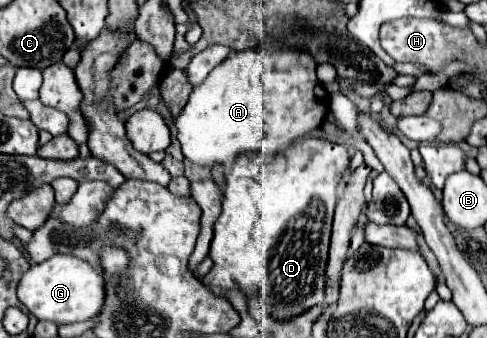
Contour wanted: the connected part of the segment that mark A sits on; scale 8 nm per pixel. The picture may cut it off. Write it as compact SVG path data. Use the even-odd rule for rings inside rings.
M271 40L257 50L231 54L221 66L217 66L217 70L213 70L213 74L209 74L205 84L201 84L197 90L191 92L187 106L175 120L177 140L181 142L183 156L189 162L203 168L211 168L217 164L231 166L235 158L241 154L263 152L273 156L279 150L285 150L287 146L291 146L295 140L321 128L329 110L329 94L317 80L315 66L317 64L313 62L313 58L309 58L307 52L297 54L289 48L277 50L277 46Z

